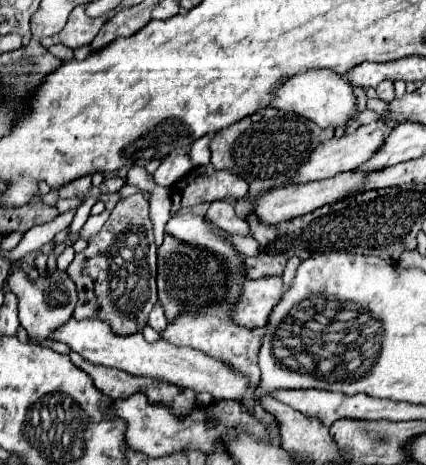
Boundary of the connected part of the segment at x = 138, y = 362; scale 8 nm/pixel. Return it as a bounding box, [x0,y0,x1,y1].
[54,319,250,401]

